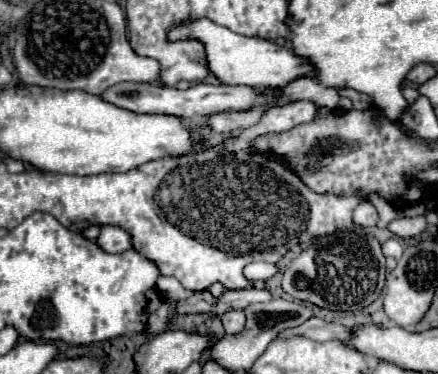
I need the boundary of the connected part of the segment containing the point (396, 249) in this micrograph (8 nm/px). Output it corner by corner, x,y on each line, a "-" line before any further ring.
390,238
390,240
386,240
384,244
382,244
382,252
386,254
386,256
394,256
394,258
400,258
400,254
402,254
402,244
400,244
400,240
398,238

